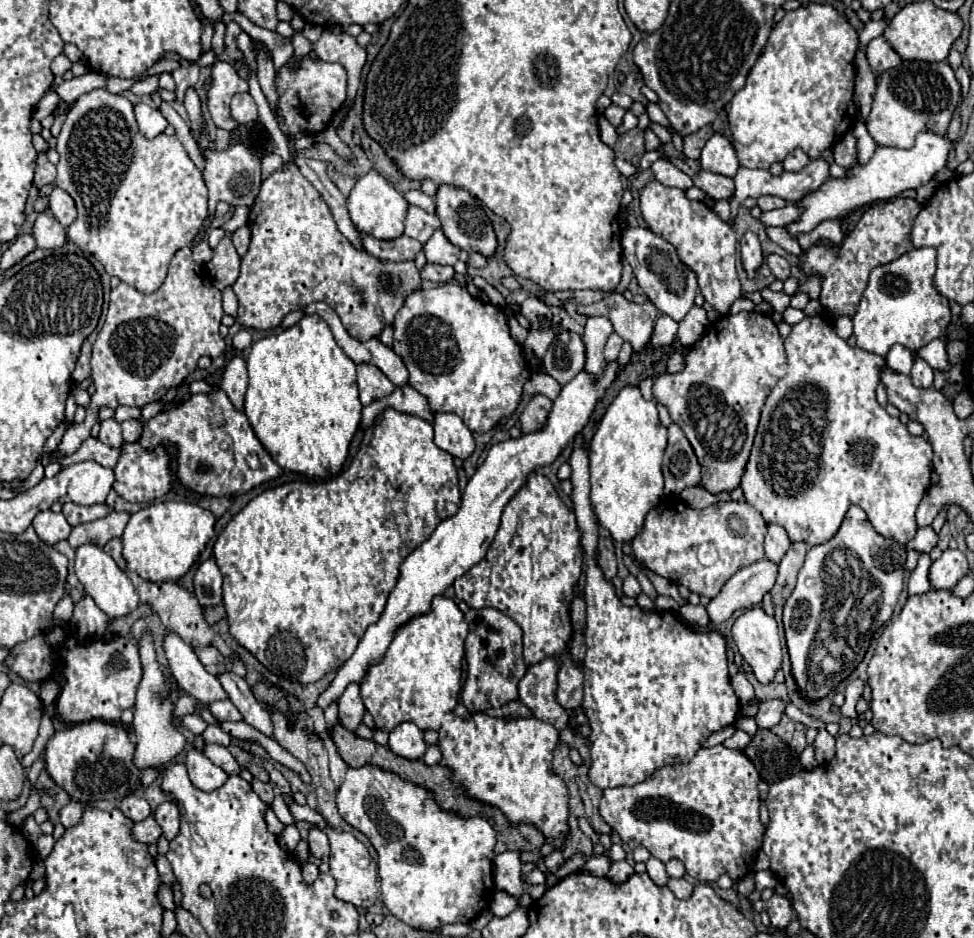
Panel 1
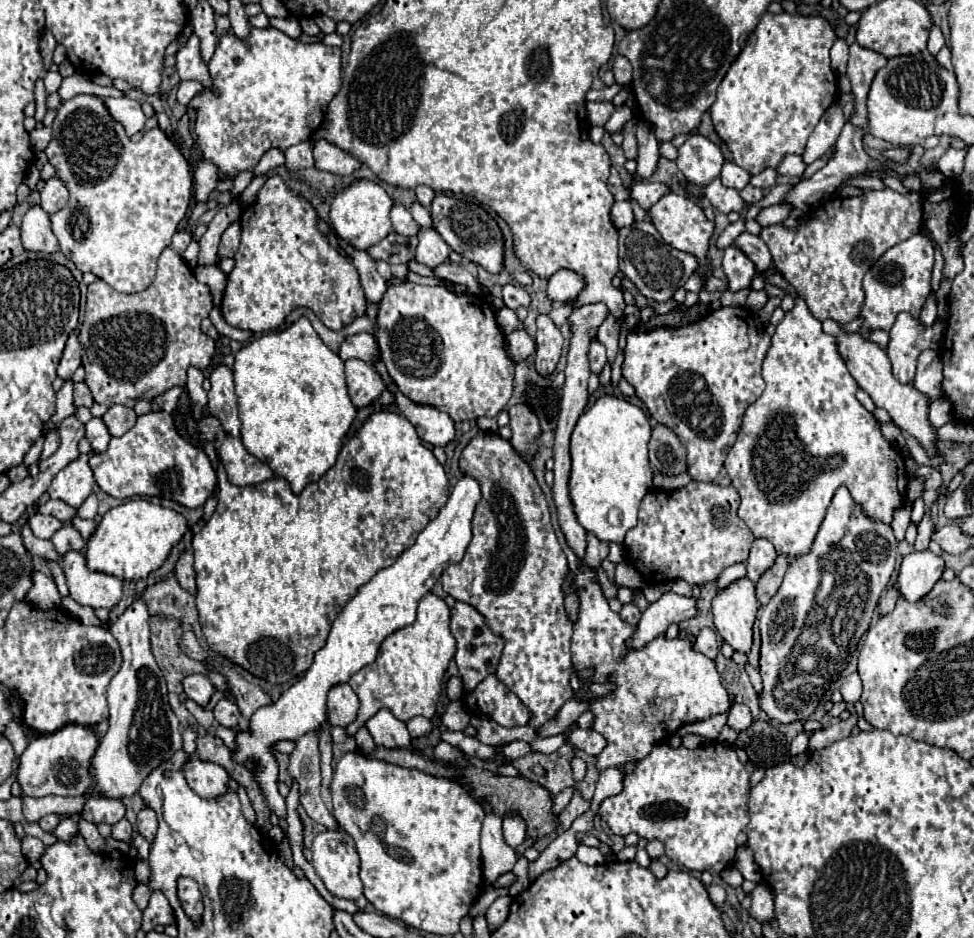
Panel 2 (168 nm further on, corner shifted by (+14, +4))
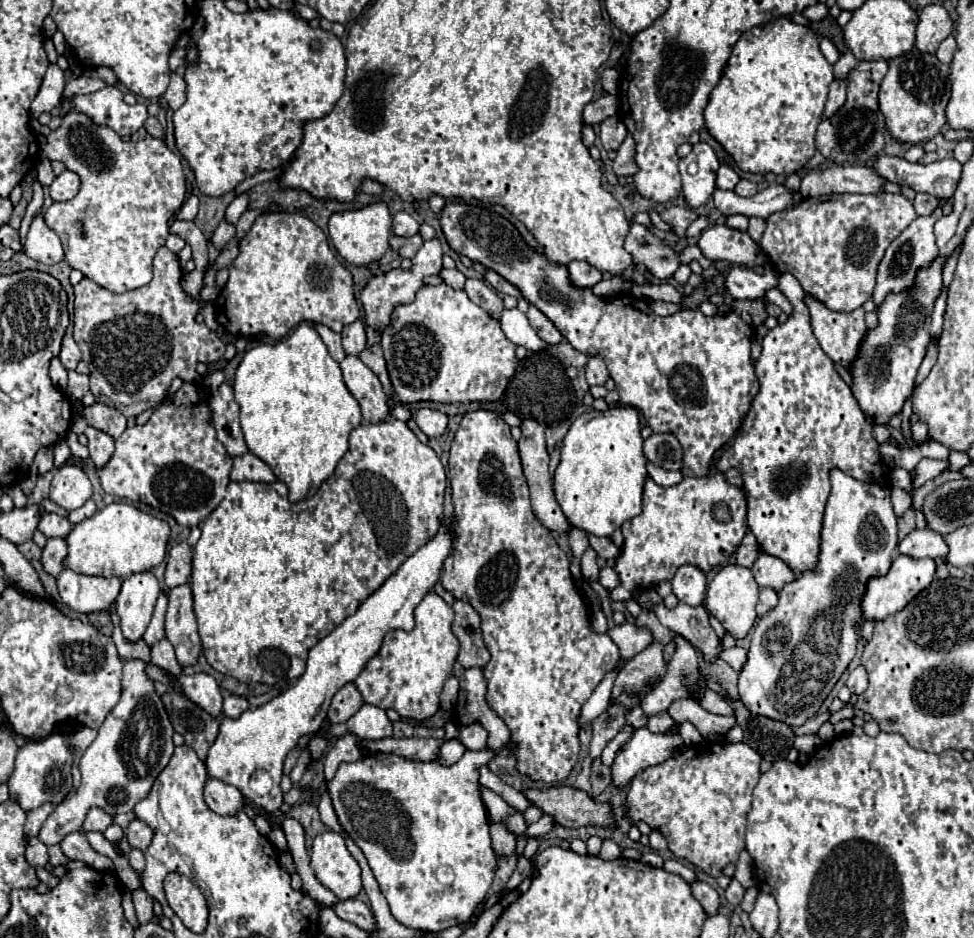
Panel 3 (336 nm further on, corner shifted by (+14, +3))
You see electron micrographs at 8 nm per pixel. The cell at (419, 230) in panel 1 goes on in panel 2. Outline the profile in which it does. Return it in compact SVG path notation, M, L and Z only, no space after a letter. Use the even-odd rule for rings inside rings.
M395 204L391 210L391 222L393 222L393 230L401 236L415 236L419 232L417 222L413 220L413 216L409 214L409 210L401 204Z

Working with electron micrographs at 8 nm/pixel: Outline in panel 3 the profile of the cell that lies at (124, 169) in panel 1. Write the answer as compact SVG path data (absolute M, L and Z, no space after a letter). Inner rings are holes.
M69 111L63 117L61 127L51 131L47 145L43 145L43 155L47 159L57 157L69 171L75 171L81 177L81 189L73 199L53 203L43 213L47 227L55 231L63 243L69 267L81 271L87 279L113 293L125 293L147 285L153 277L153 255L165 245L169 221L185 201L187 189L179 157L169 151L161 139L149 135L137 143L125 143L113 129L99 127L87 115L77 111Z

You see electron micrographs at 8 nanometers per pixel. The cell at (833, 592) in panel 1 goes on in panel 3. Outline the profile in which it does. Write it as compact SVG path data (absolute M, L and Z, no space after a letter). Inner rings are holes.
M831 469L829 479L831 495L825 507L819 565L813 571L805 571L793 583L787 583L779 593L777 607L757 621L747 661L739 671L737 683L739 699L753 715L773 717L775 721L785 721L791 727L803 725L807 719L817 715L825 697L851 663L861 625L859 603L865 593L865 583L871 577L879 577L889 571L893 561L891 555L897 547L897 515L891 505L891 487L857 481L841 469Z

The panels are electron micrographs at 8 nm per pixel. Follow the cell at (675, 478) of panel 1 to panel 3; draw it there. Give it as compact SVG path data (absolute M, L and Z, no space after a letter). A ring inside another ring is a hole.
M653 433L643 443L645 457L663 467L663 469L681 469L683 467L683 449L673 433Z

